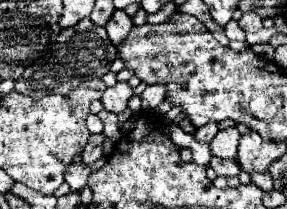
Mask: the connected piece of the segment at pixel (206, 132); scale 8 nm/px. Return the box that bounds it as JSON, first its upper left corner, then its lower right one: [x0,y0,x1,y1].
[194,122,218,142]

